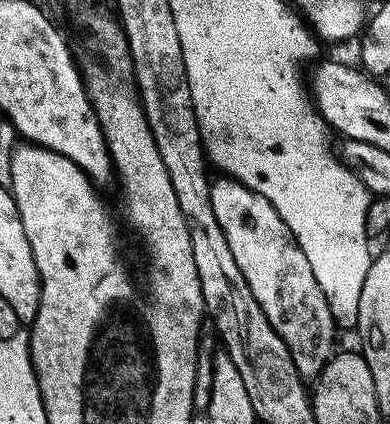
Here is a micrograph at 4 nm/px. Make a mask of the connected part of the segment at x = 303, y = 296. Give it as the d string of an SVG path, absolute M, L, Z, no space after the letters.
M233 178L218 179L209 187L209 199L215 220L227 238L227 248L231 248L235 264L239 264L239 272L243 272L251 296L259 300L263 316L267 316L271 328L279 332L283 344L287 344L297 371L305 380L316 379L335 350L335 327L327 296L323 296L323 288L319 288L315 272L311 272L311 264L307 264L307 256L303 256L303 248L299 248L291 228L283 224L273 205Z

